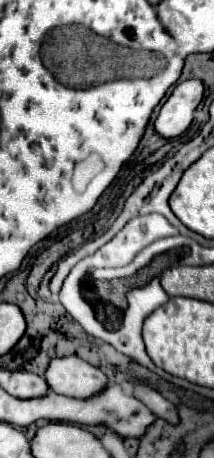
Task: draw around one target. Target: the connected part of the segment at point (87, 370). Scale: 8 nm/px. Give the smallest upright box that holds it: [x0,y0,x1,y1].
[46,355,108,399]

